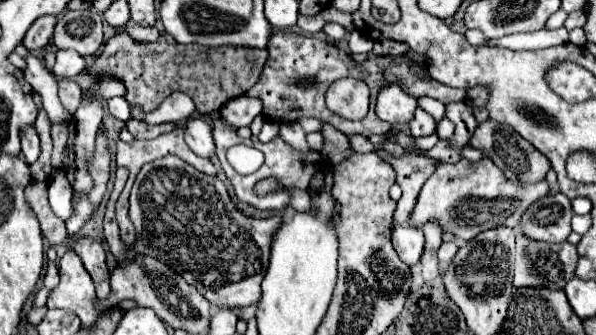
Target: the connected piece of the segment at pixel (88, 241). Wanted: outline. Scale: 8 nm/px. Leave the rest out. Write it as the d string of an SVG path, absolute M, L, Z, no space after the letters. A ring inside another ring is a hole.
M80 236L72 242L72 248L82 258L84 268L92 276L96 284L96 296L106 298L110 294L110 272L106 268L106 252L104 246L88 236Z

